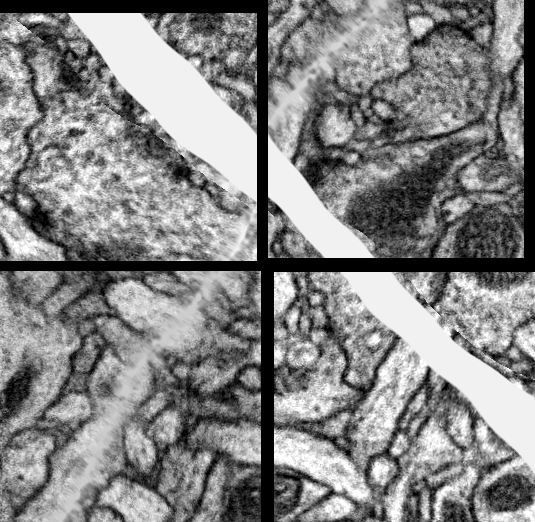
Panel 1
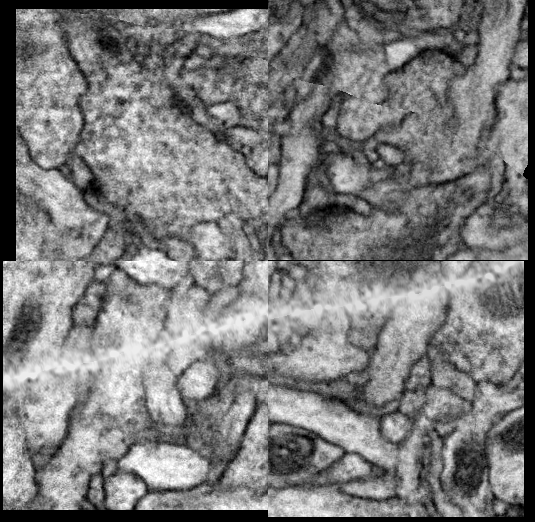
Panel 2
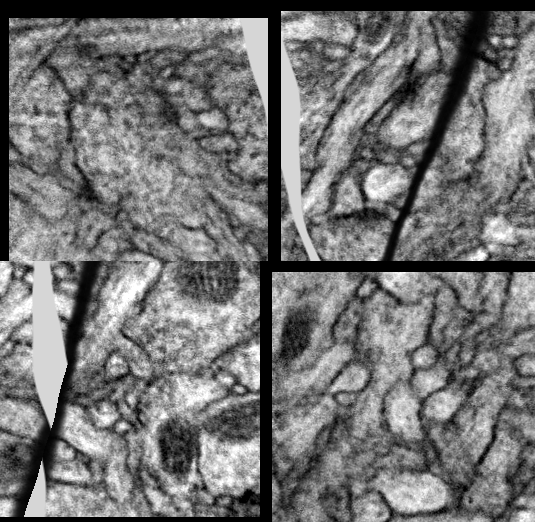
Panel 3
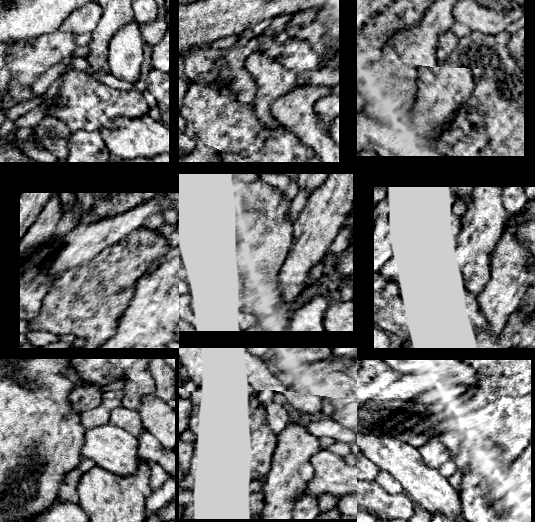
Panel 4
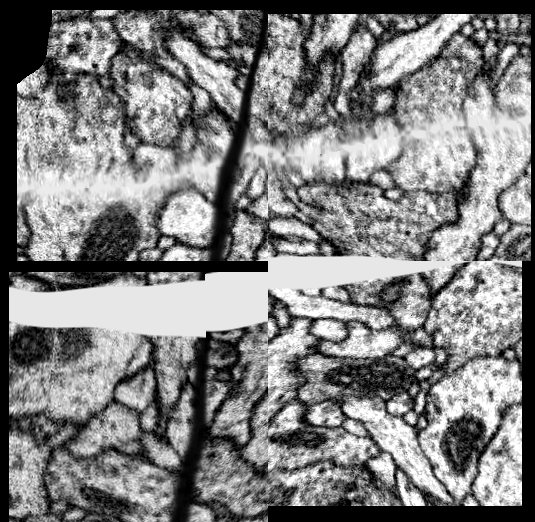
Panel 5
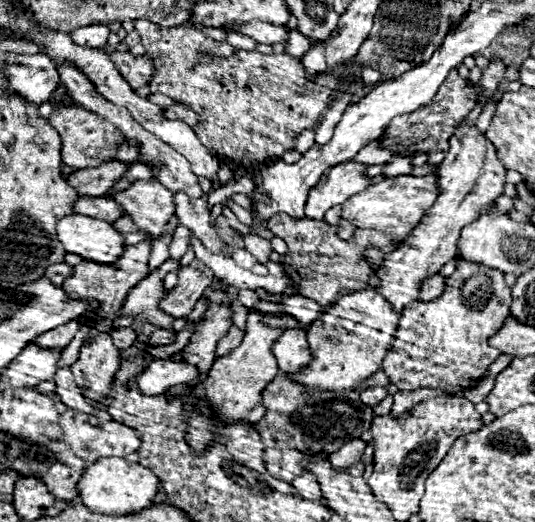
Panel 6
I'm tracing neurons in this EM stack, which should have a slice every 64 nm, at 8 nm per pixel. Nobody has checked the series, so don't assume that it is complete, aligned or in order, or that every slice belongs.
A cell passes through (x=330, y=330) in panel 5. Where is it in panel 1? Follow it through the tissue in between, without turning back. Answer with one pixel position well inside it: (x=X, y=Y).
(x=305, y=356)

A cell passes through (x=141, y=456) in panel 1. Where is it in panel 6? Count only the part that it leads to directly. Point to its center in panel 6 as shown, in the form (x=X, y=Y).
(x=98, y=359)

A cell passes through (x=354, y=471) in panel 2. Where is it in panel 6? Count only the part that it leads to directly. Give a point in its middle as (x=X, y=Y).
(x=306, y=484)

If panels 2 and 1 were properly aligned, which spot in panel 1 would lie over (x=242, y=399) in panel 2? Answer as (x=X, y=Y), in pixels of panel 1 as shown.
(x=205, y=447)

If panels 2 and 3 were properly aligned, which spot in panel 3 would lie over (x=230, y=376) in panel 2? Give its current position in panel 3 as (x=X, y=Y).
(x=470, y=405)

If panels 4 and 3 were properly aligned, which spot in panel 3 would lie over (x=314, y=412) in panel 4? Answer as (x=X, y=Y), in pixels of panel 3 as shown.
(x=292, y=248)

